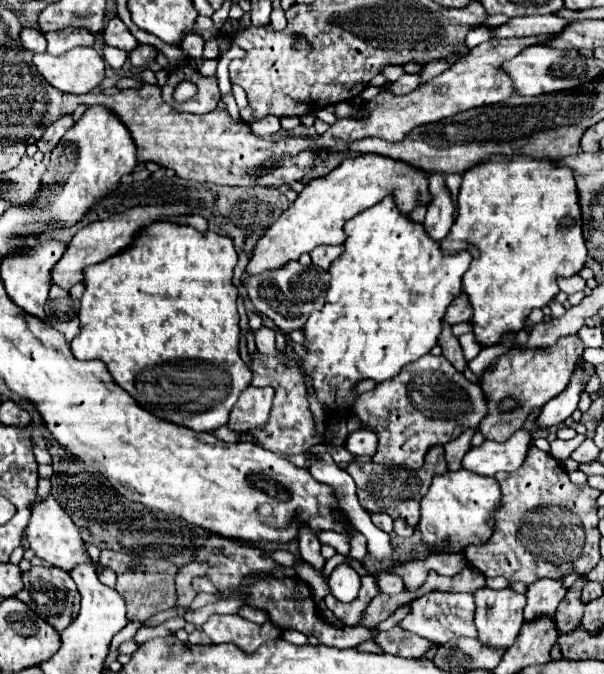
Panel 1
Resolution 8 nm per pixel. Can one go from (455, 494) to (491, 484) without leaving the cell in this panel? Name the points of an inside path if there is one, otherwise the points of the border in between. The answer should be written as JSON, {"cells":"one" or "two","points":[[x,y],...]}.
{"cells":"one","points":[[457,491]]}

